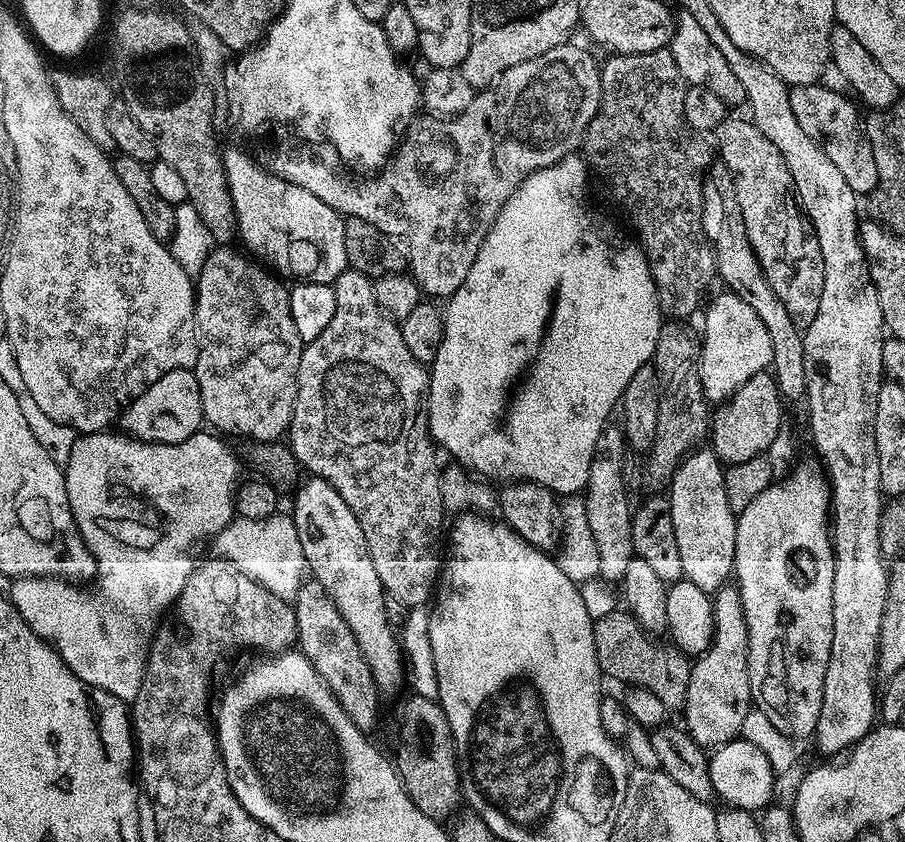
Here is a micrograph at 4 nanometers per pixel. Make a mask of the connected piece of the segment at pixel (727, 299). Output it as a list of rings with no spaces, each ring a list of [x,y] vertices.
[[[727,290],[721,291],[721,296],[716,296],[712,301],[707,301],[704,312],[704,336],[702,332],[702,343],[700,345],[700,381],[702,382],[702,390],[704,391],[704,399],[709,402],[723,402],[731,398],[736,391],[742,386],[744,382],[754,378],[754,374],[771,369],[772,366],[772,351],[770,350],[770,334],[766,334],[766,326],[762,326],[762,318],[758,318],[758,314],[754,314],[754,310],[750,310],[750,306],[746,306],[746,302],[742,302],[742,298],[738,298]]]

